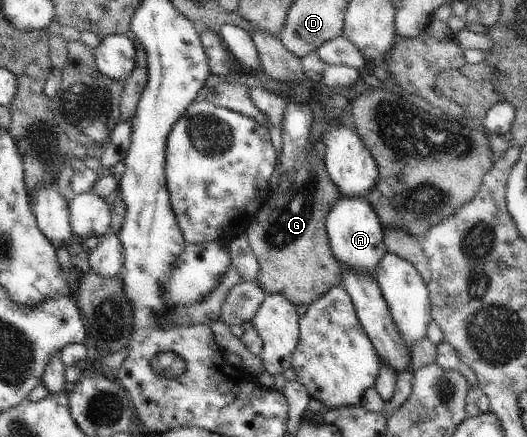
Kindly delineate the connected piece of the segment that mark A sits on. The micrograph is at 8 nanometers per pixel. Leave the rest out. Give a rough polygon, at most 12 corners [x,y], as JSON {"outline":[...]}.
{"outline":[[341,195],[326,217],[341,269],[375,277],[388,252],[367,199]]}

